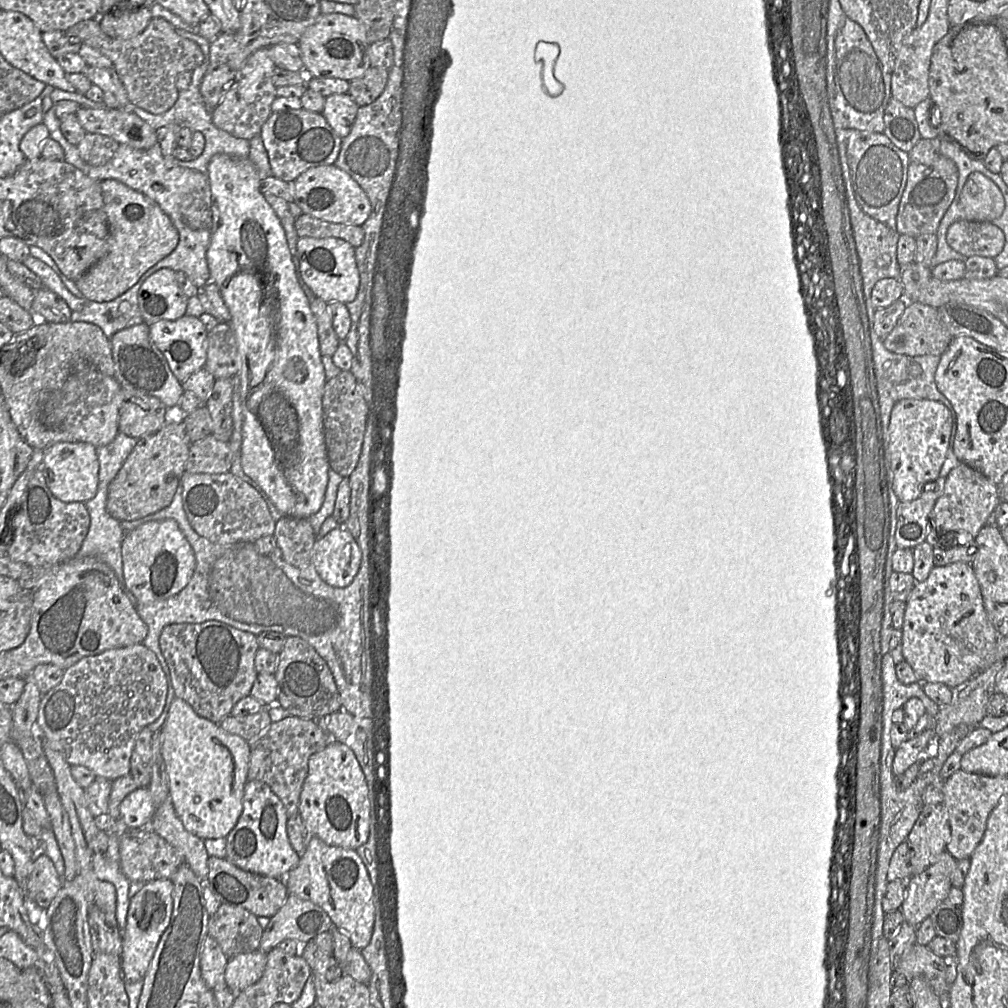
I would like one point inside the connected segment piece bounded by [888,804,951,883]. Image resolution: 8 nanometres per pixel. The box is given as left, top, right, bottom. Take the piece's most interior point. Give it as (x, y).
(928, 841)

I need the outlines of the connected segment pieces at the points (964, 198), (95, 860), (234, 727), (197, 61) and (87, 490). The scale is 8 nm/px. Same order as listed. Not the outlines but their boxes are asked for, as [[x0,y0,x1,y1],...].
[[931,172,1005,267],[92,835,133,930],[219,710,272,742],[65,17,203,115],[42,442,99,502]]

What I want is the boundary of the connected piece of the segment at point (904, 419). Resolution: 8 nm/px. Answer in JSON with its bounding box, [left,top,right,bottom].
[886,399,957,502]

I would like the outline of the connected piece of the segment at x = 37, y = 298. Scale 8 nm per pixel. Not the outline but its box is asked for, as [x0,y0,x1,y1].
[31,287,72,324]

